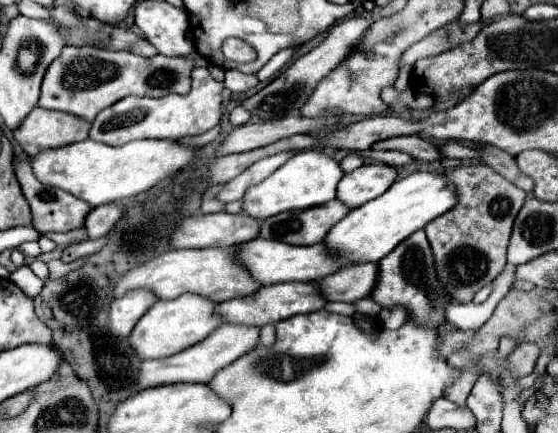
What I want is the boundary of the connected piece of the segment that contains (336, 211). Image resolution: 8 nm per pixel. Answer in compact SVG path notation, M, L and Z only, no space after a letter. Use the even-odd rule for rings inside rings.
M338 199L308 211L284 211L272 219L260 221L260 237L290 245L316 245L348 211L350 209Z

